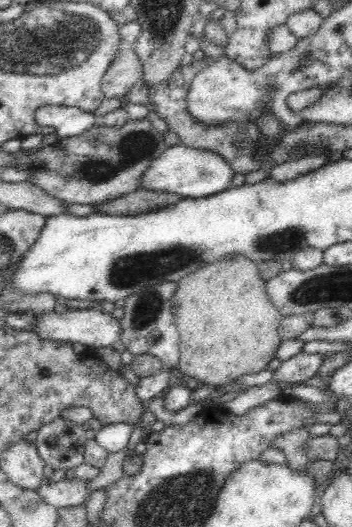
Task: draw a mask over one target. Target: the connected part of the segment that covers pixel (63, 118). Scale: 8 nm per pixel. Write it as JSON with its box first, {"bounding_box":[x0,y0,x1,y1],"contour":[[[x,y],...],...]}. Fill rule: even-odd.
{"bounding_box":[36,105,96,138],"contour":[[[55,105],[38,108],[36,121],[39,126],[53,128],[58,138],[79,136],[96,124],[93,113],[75,107]]]}

